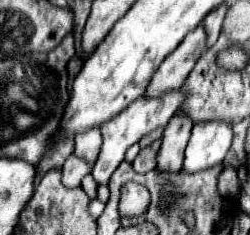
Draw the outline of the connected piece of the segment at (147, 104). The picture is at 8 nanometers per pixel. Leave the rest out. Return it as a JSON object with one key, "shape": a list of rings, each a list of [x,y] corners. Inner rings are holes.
{"shape":[[[176,88],[172,92],[166,92],[164,96],[160,98],[148,98],[148,96],[142,96],[138,100],[134,100],[126,110],[122,110],[118,116],[114,116],[112,120],[104,122],[104,126],[100,126],[102,130],[102,150],[100,150],[100,156],[94,164],[94,170],[92,170],[92,176],[98,184],[108,184],[110,182],[110,176],[114,174],[116,166],[120,166],[120,162],[124,160],[124,154],[126,150],[132,146],[132,144],[138,144],[146,134],[150,134],[152,130],[156,128],[166,128],[168,120],[176,114],[176,110],[182,106],[184,102],[184,88]]]}

